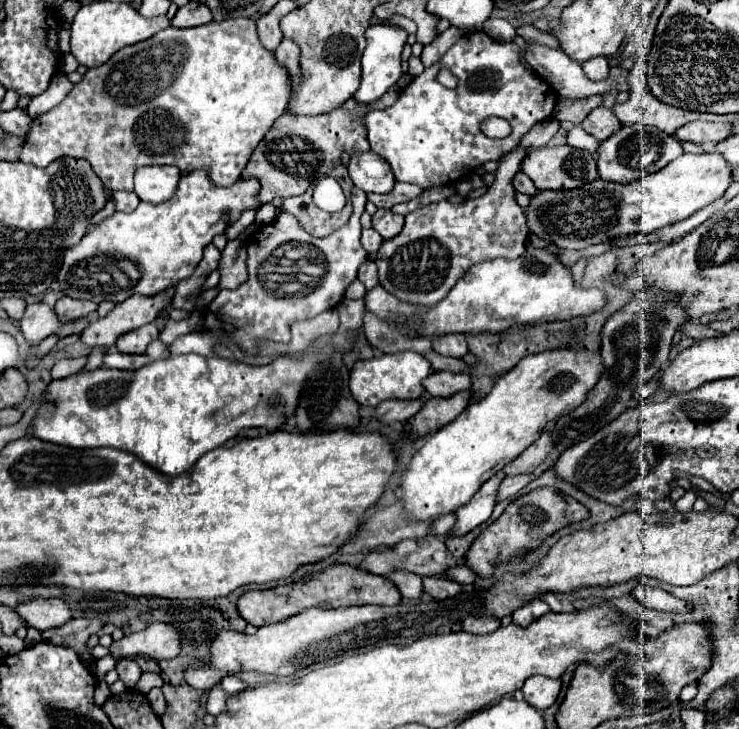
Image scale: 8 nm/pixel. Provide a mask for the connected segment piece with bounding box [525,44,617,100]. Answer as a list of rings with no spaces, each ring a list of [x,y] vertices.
[[[537,44],[527,46],[527,64],[547,82],[551,88],[561,96],[569,100],[581,100],[589,98],[593,94],[605,94],[613,86],[617,86],[615,80],[603,80],[593,82],[589,80],[579,62],[573,62],[565,52],[543,48]]]

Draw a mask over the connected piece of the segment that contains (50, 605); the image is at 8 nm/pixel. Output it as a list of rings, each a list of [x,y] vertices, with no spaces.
[[[35,598],[15,606],[15,612],[37,630],[49,630],[63,626],[71,620],[71,612],[61,598]]]

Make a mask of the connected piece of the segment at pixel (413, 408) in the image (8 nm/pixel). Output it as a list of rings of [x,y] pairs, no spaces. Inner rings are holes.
[[[417,398],[417,400],[387,400],[387,402],[381,402],[377,408],[375,408],[375,416],[385,422],[385,424],[391,424],[395,420],[409,420],[413,418],[425,404],[425,398]]]

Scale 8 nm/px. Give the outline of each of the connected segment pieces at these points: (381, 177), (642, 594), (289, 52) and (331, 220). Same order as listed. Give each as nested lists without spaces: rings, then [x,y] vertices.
[[[375,152],[353,154],[347,168],[353,184],[363,192],[387,194],[395,184],[391,166],[387,166],[387,162],[383,162],[383,158],[379,158]]]
[[[639,584],[633,590],[633,594],[647,608],[657,608],[657,610],[667,610],[667,612],[685,612],[687,610],[685,602],[679,602],[677,598],[671,598],[671,594],[667,594],[663,588],[657,588],[657,586]]]
[[[283,38],[283,42],[279,44],[279,48],[275,50],[275,56],[279,60],[279,64],[283,64],[287,70],[289,70],[289,76],[293,80],[293,88],[299,86],[301,82],[301,68],[299,68],[299,46],[289,40],[289,38]]]
[[[309,188],[303,196],[285,198],[279,212],[293,214],[297,218],[299,226],[303,230],[307,230],[311,236],[325,238],[333,230],[337,230],[339,226],[343,226],[347,222],[347,218],[351,216],[351,204],[345,204],[345,208],[341,212],[331,214],[331,212],[325,212],[325,210],[317,208],[311,194],[313,194],[313,188]]]

